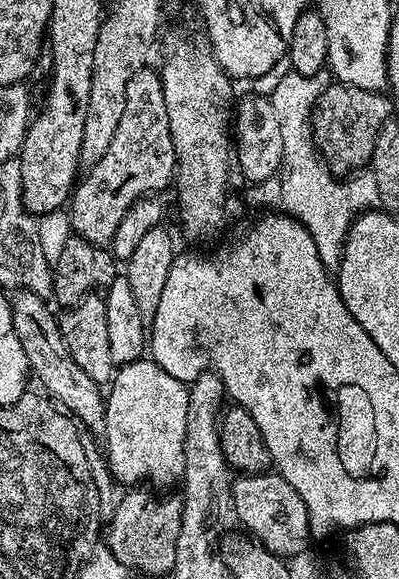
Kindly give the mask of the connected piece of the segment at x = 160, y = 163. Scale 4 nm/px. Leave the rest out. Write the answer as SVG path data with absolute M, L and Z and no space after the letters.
M145 67L129 79L125 90L125 112L121 115L121 123L117 123L117 132L109 142L105 155L97 163L82 174L76 184L69 202L71 228L74 236L83 237L89 243L100 247L106 246L117 235L117 226L125 211L133 207L143 197L158 194L158 189L172 184L175 176L175 148L169 131L169 115L165 115L165 95L163 84L158 72L151 67Z

